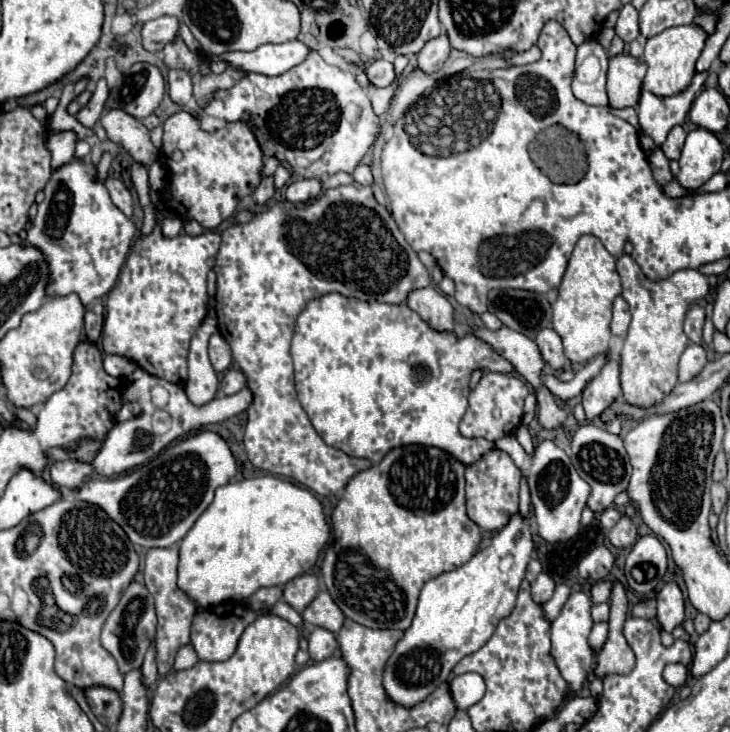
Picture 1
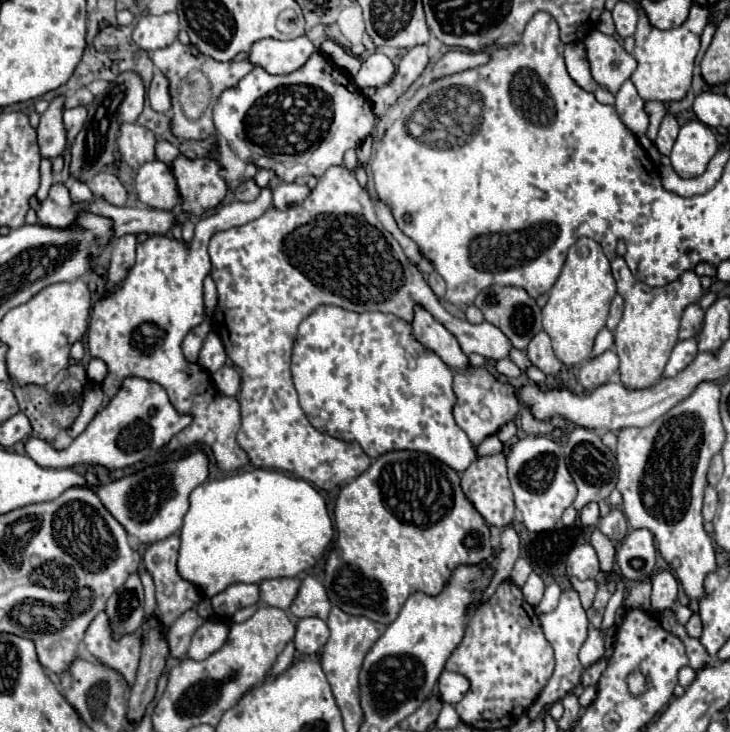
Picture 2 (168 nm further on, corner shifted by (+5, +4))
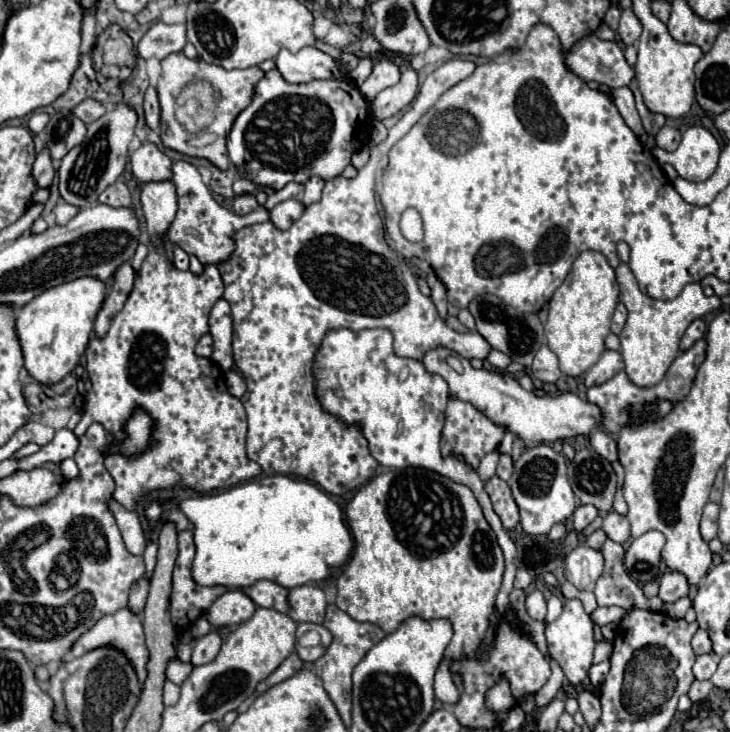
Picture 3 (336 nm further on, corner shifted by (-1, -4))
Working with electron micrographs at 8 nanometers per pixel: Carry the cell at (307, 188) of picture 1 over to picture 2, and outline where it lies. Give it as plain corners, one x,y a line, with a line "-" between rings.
279,183
273,189
273,207
279,209
279,211
285,211
291,205
303,203
303,199
307,199
309,193
311,193
311,189
307,185
299,185
299,183

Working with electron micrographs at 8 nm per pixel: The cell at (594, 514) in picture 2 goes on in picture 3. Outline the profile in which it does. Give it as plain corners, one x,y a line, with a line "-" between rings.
579,505
573,513
573,527
577,533
581,533
595,517
599,515
599,511
593,505

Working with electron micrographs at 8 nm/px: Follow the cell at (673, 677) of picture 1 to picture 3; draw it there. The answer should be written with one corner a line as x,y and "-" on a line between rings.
693,681
687,695
689,695
689,699
693,703
701,703
701,701
707,699
707,695
709,695
711,689
713,689
713,683
711,681

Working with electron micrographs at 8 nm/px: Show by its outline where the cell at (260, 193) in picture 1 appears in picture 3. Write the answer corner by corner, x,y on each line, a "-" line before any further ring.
239,195
233,199
233,211
237,215
247,215
247,213
255,211
257,207
259,207
259,203
257,203
255,195

